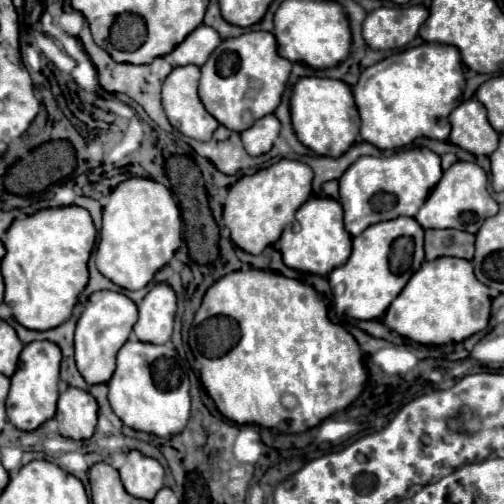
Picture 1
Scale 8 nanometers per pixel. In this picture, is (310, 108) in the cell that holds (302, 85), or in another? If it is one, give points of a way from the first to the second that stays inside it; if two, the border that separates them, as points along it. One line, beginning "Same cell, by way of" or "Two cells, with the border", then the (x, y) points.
Same cell, by way of (305, 97)

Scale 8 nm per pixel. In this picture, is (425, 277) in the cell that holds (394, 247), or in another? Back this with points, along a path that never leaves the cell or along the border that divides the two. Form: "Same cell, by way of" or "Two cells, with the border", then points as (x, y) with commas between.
Two cells, with the border (383, 320), (390, 304), (400, 295), (408, 280), (420, 269), (420, 266), (425, 261)

